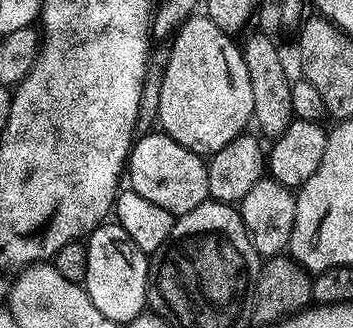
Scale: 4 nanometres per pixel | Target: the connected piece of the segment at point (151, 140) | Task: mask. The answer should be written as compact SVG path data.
M152 132L143 138L134 139L125 174L131 177L129 186L137 192L137 196L145 196L145 200L150 200L160 208L165 208L165 212L176 216L193 212L197 204L209 198L207 162L162 132Z

